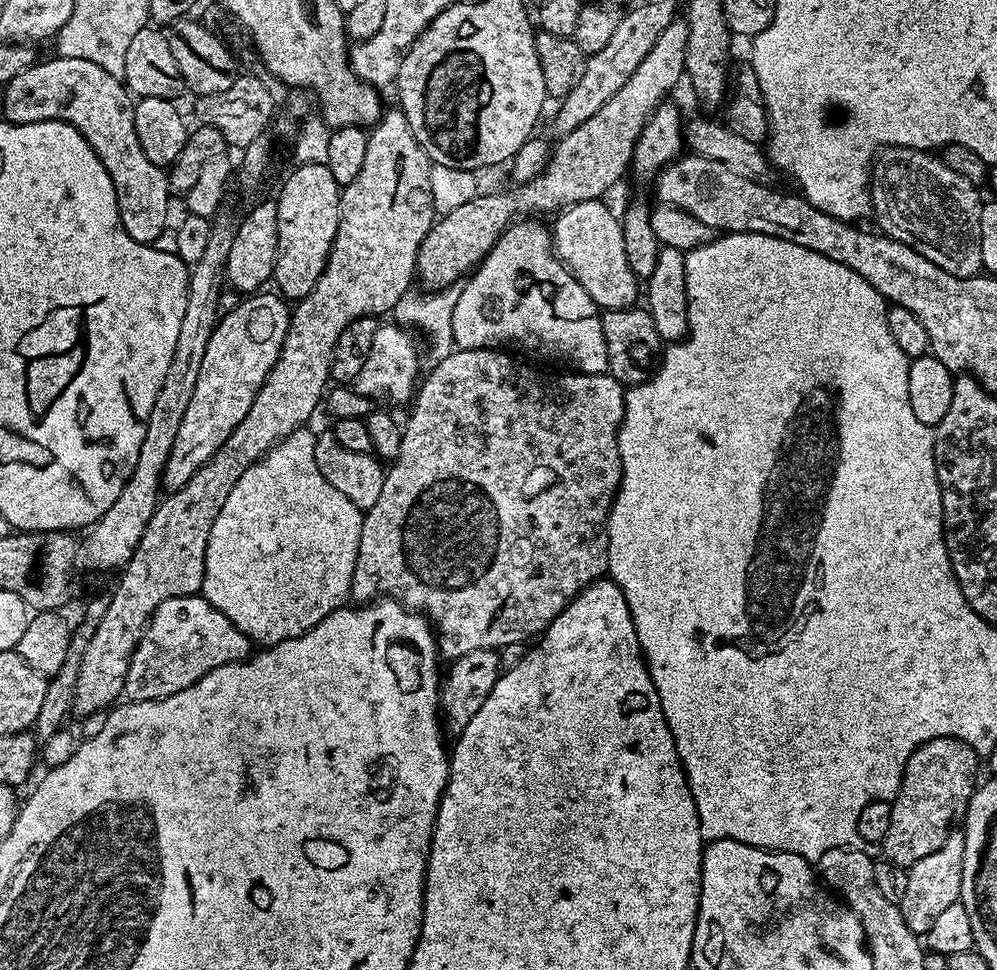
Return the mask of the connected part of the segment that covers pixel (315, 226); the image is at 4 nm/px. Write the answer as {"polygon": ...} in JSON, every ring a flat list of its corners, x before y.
{"polygon":[[297,164,284,180,280,196,275,197,278,210,278,250,272,280,281,296,289,302,301,300,322,274,332,249,340,221,342,185,334,182,327,164]]}

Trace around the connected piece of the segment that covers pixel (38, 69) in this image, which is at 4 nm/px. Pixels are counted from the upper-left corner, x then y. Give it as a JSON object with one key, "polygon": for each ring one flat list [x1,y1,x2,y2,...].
{"polygon":[[57,55,56,60,44,60,31,64,22,74,3,85,4,116,9,124,47,124,59,122,67,124,73,132,80,132,85,145,92,149,92,155,100,159,100,167,108,175,109,185,116,192,118,224,124,234,134,244,155,245,154,242,164,232,168,224,168,178,165,169,146,158,142,146,138,146,138,134,134,134,134,100,121,77,106,74,102,66,86,62,86,58,66,58]]}

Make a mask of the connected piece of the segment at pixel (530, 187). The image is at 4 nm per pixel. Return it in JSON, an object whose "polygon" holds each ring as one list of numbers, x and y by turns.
{"polygon":[[677,18,672,20,670,26,666,26,666,30,662,30,662,34,658,34,658,42,654,42,650,54,646,54,646,58,642,58,642,62,638,62,638,70,634,70,634,74,630,74,630,78,626,78,626,83,608,99,606,106,602,106,602,110,590,114,590,118,586,118,586,122,582,122,582,126,574,126,574,130,563,133,559,137,561,140,554,144,551,149,544,170,536,175,533,180,525,184,511,186,512,188,506,189,505,192,488,192,486,194,484,192,476,195,470,198,468,202,463,203,462,206,457,206,451,212,441,215,433,223,431,230,426,234,426,238,422,238,422,246,418,250,416,276,419,279,424,279,425,285,423,284,423,287,428,290,437,290,448,288,463,281,498,242,498,238,506,231,509,224,519,221,529,214,540,214,536,212,556,214,572,204,607,197,607,192,624,175,626,177,629,175,634,146,638,142,646,122,650,119,652,113,661,104,665,103,667,96,664,95,685,75,684,63,686,62,687,45,687,19]]}

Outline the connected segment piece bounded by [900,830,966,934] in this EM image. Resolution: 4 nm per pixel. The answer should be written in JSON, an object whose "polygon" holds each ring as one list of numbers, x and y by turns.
{"polygon":[[957,830,949,834,946,842,934,850,934,854,926,854,914,862,908,869,906,891,900,903,902,918,906,918,906,926,917,934,930,930,930,925,950,906,958,903,962,890,962,858,966,850,966,838,963,831]]}

